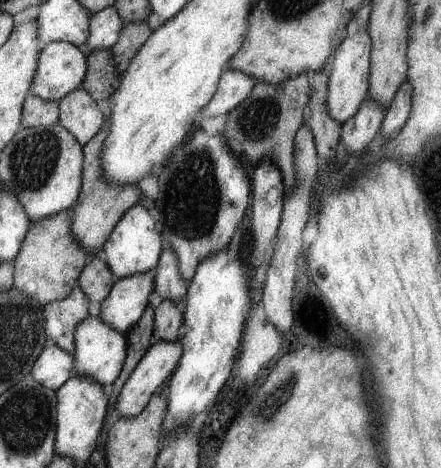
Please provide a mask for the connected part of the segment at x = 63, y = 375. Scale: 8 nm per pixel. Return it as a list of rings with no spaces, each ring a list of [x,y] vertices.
[[[49,342],[36,359],[35,365],[32,365],[30,376],[40,385],[58,390],[71,380],[74,370],[74,355]]]

